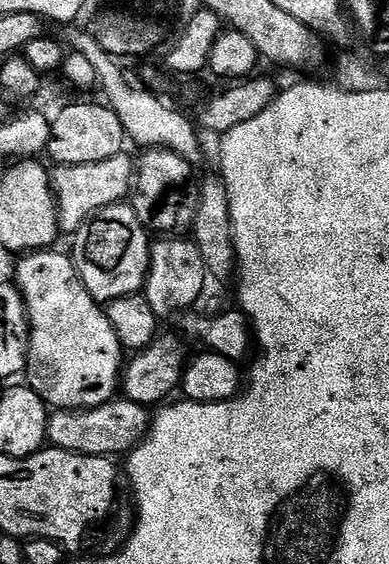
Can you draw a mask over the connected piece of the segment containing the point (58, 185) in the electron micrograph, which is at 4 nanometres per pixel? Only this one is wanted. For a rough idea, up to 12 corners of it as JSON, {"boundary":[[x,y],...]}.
{"boundary":[[122,153],[52,168],[57,220],[75,233],[130,198]]}

